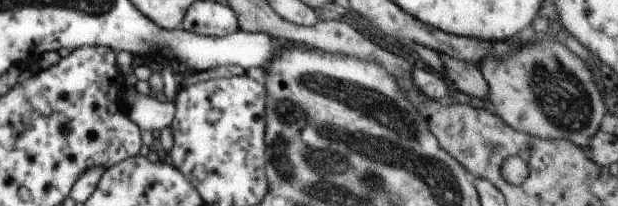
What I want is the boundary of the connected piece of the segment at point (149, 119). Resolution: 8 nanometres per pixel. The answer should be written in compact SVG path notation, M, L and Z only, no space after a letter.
M137 92L133 95L135 100L129 107L131 110L129 115L137 119L139 127L144 126L153 132L161 131L161 129L172 125L175 117L174 100L162 103L154 95L146 96Z

